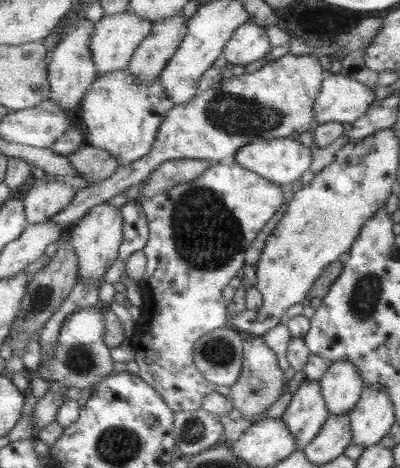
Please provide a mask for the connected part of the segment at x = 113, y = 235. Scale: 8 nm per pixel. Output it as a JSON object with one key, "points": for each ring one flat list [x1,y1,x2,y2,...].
{"points":[[111,203,94,206,86,216,68,231,70,243,75,247,80,266,78,282,97,282,101,286,105,272,117,260,124,239,124,218,120,208]]}

